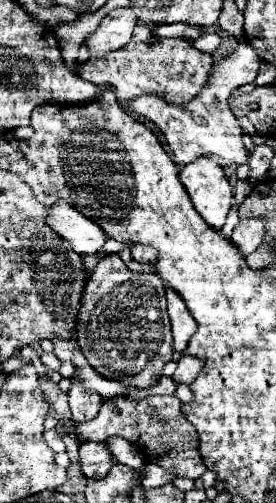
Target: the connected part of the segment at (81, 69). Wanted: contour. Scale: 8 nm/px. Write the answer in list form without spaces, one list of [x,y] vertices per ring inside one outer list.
[[[163,38],[153,40],[149,44],[129,44],[129,48],[119,48],[101,58],[75,62],[73,72],[101,88],[111,88],[117,98],[133,100],[143,94],[159,94],[171,102],[187,102],[205,86],[209,70],[213,64],[213,56],[205,54],[185,38]]]

